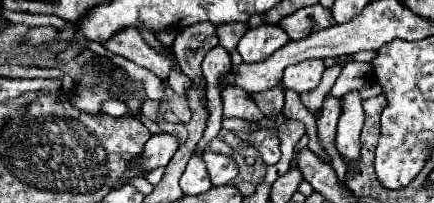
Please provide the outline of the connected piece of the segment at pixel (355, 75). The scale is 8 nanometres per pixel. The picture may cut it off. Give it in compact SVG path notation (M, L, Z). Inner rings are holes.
M349 62L349 64L345 64L345 68L341 70L341 76L337 78L337 82L335 82L335 86L329 94L341 98L343 92L359 90L367 82L371 72L373 72L373 64L367 62Z

